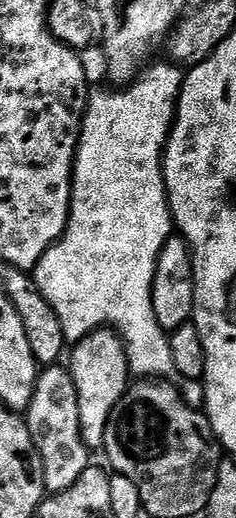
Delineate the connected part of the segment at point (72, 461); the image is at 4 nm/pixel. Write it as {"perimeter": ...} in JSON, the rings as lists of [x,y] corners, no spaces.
{"perimeter":[[[64,364],[51,365],[42,368],[38,372],[33,398],[25,417],[25,426],[29,428],[31,439],[35,443],[37,453],[41,457],[41,478],[45,484],[46,494],[52,495],[67,491],[67,487],[75,484],[79,479],[79,475],[83,475],[83,471],[90,468],[91,461],[89,461],[89,457],[91,457],[91,451],[85,446],[81,438],[79,401],[75,391],[75,383],[73,382],[72,373],[69,372]]]}

